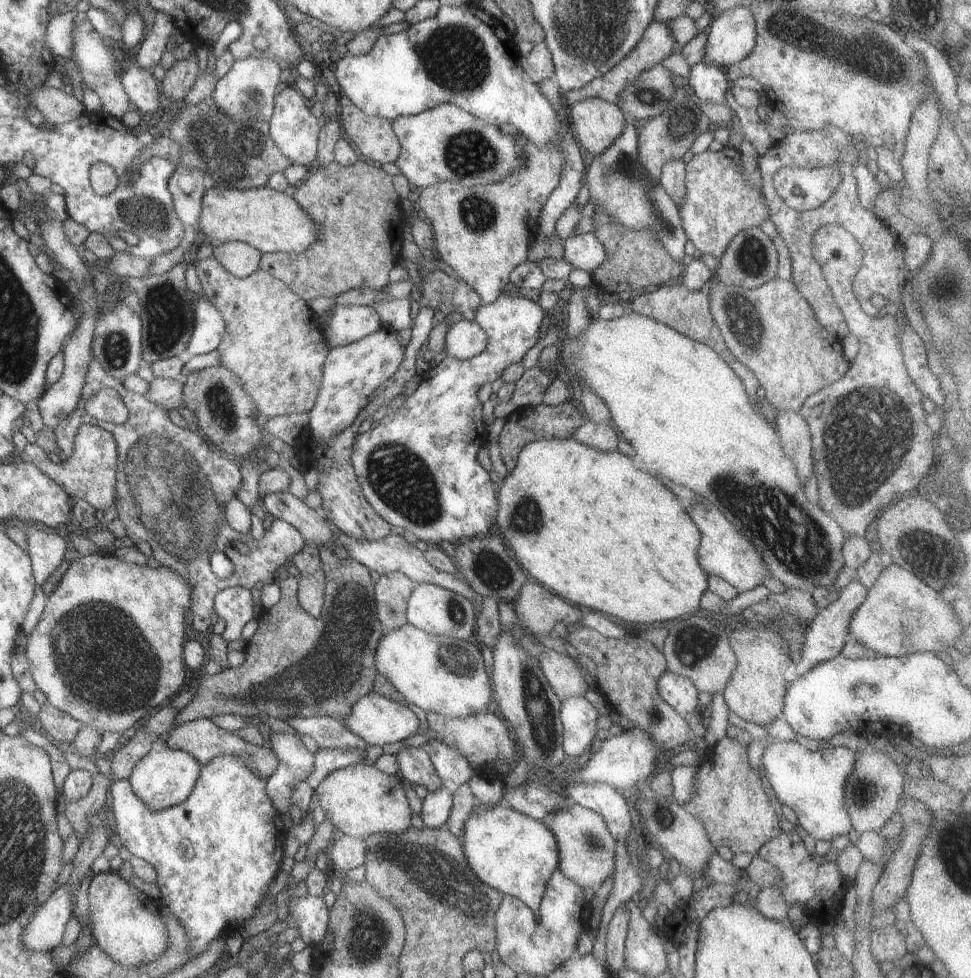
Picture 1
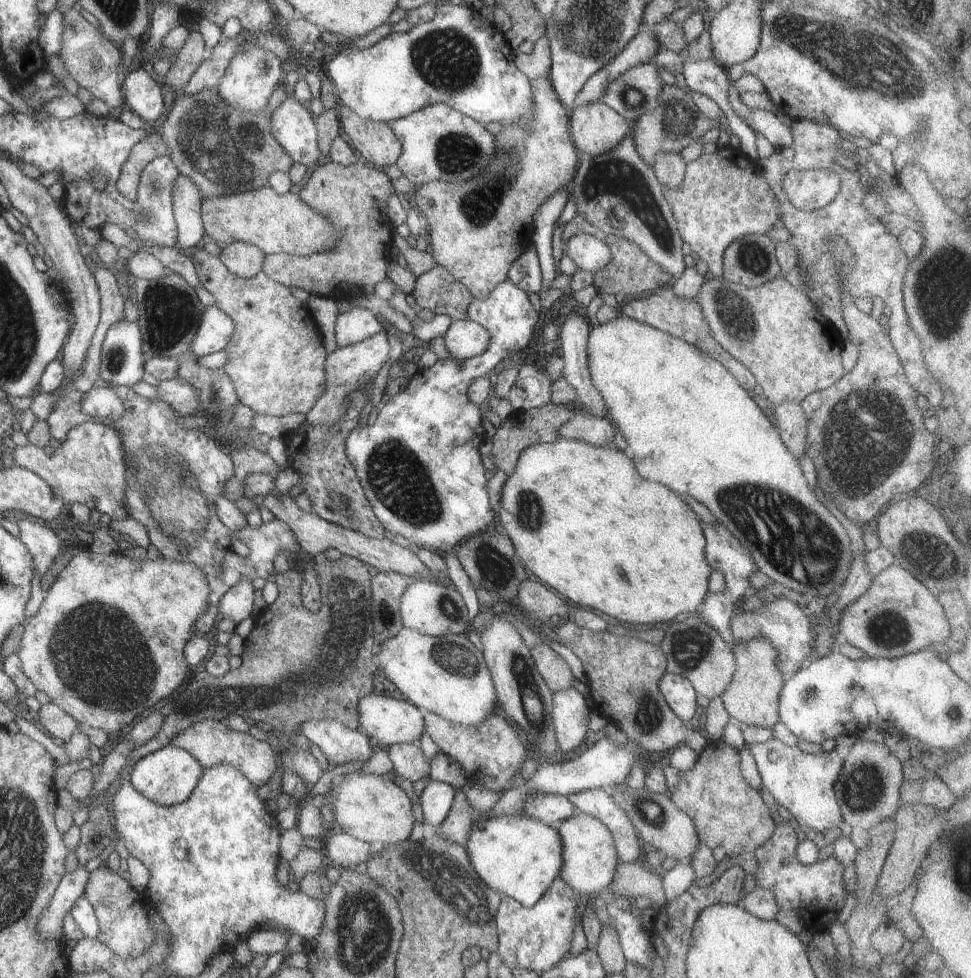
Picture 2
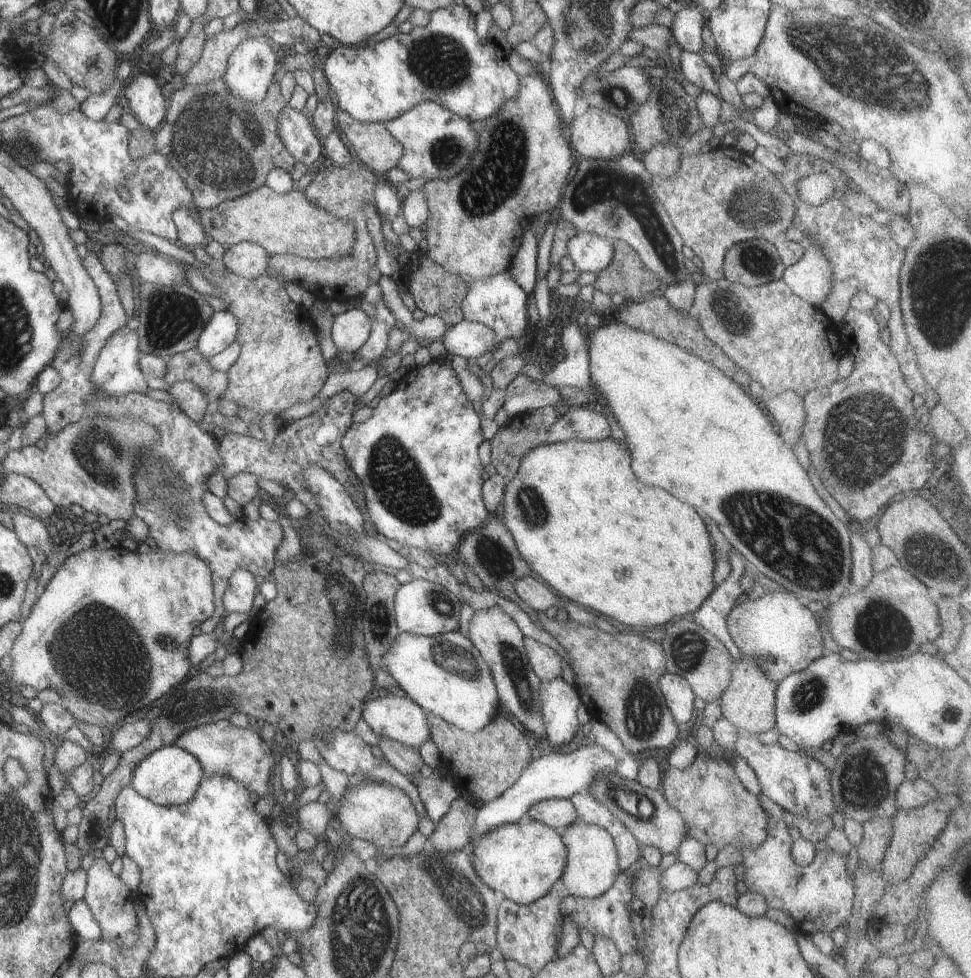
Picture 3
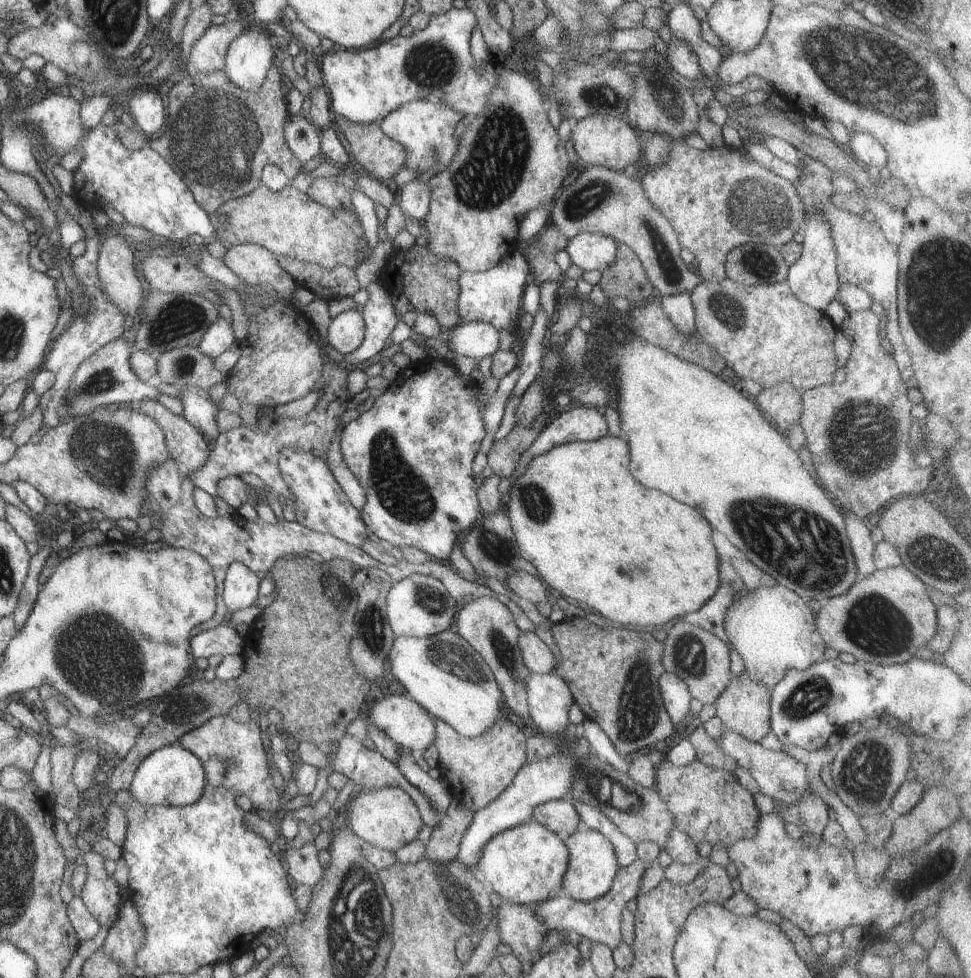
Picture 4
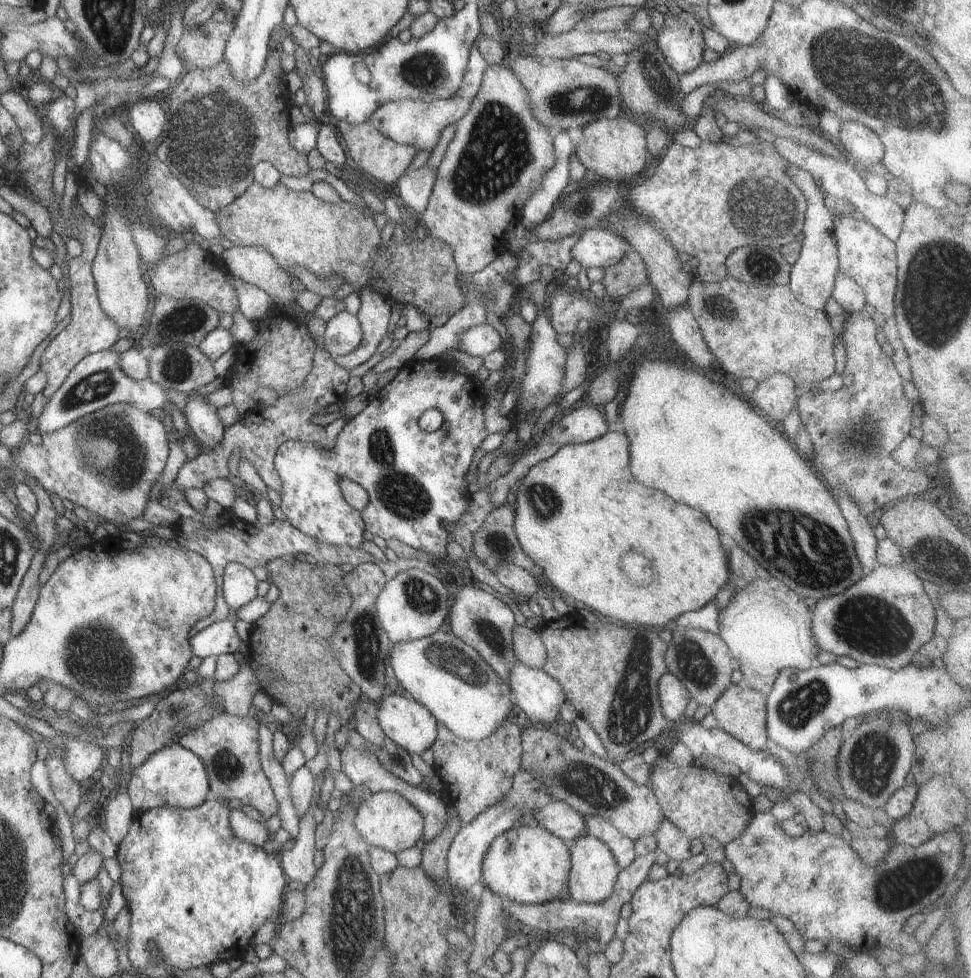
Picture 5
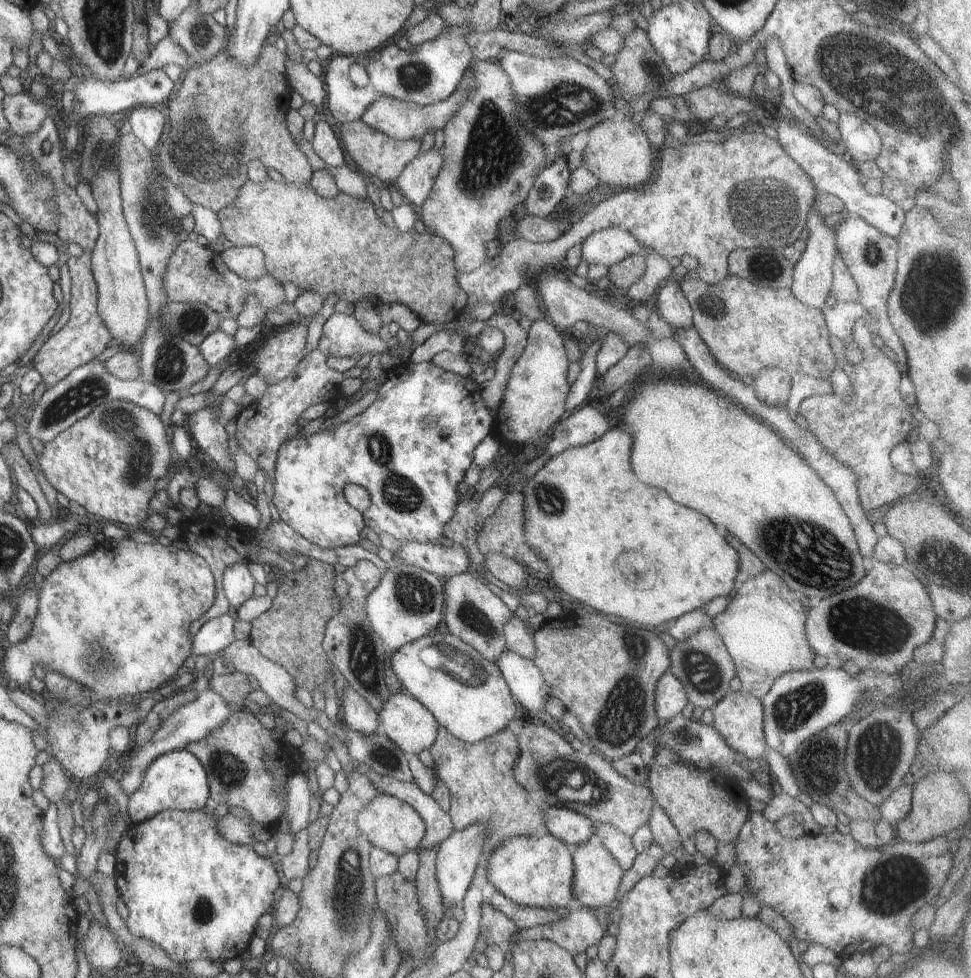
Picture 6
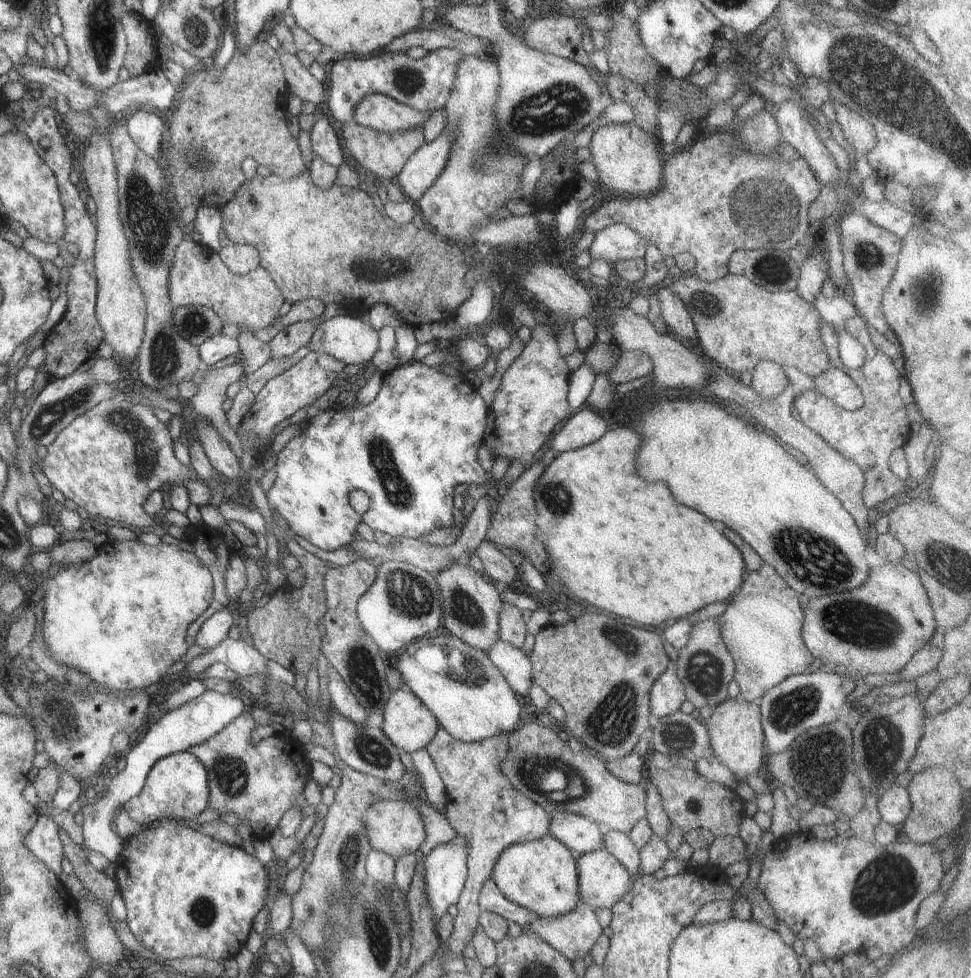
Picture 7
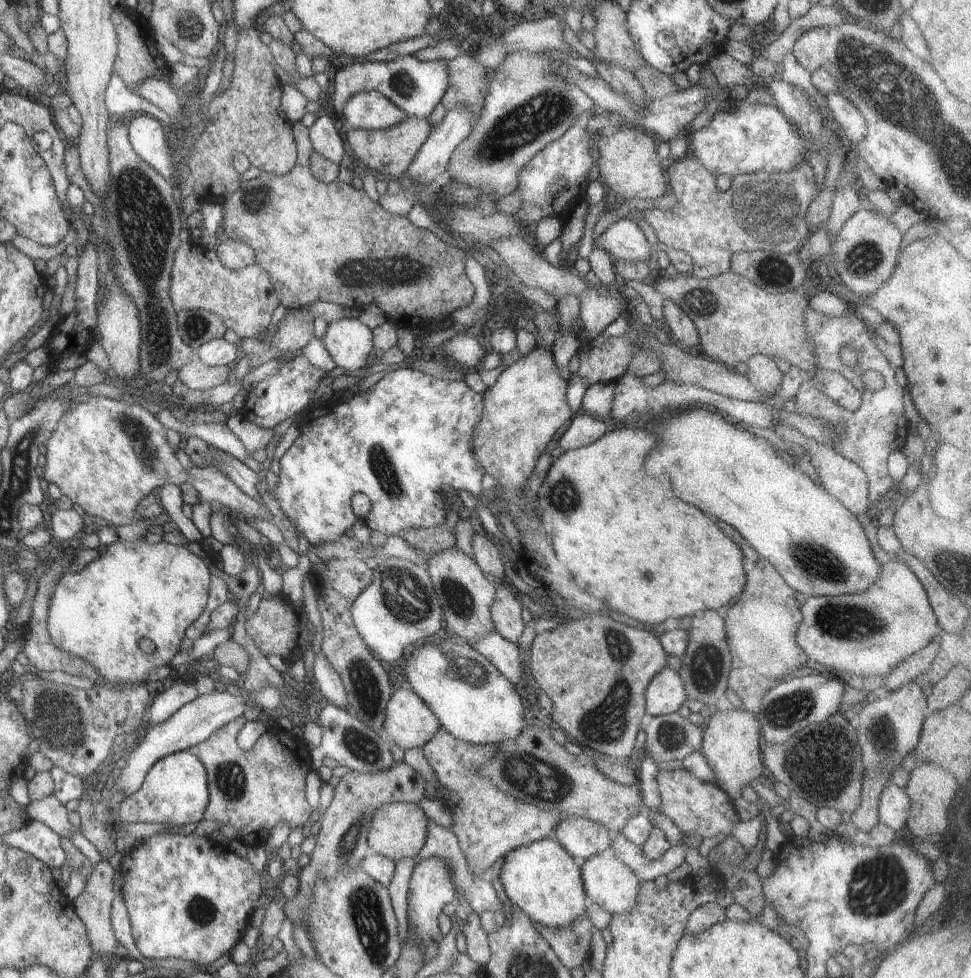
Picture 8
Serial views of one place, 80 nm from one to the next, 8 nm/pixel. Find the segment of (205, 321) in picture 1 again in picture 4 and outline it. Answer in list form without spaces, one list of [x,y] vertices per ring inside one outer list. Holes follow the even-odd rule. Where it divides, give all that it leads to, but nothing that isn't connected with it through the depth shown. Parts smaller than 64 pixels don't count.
[[[218,317],[202,335],[200,344],[196,347],[202,354],[215,359],[228,350],[236,340],[232,325],[223,317]]]

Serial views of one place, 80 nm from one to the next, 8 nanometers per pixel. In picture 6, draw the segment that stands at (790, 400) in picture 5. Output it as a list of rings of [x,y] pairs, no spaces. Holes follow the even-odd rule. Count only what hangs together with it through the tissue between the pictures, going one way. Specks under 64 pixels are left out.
[[[772,367],[754,377],[752,384],[757,399],[769,407],[786,407],[791,395],[792,375]]]

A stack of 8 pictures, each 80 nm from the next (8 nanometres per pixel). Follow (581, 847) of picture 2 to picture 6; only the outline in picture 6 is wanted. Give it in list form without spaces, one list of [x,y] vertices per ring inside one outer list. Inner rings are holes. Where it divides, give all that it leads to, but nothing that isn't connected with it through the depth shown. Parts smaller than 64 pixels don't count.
[[[590,842],[580,843],[572,848],[574,876],[572,879],[572,892],[575,904],[590,909],[599,909],[608,906],[617,895],[624,869],[611,855],[611,852],[602,844],[594,846]]]

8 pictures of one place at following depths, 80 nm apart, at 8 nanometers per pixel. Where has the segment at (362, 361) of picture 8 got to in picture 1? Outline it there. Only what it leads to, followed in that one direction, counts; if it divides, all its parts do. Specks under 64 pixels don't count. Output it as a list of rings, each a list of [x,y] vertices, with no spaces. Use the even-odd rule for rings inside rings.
[[[336,303],[329,317],[324,315],[323,318],[320,328],[330,349],[362,340],[384,326],[378,313],[372,307],[364,305]]]

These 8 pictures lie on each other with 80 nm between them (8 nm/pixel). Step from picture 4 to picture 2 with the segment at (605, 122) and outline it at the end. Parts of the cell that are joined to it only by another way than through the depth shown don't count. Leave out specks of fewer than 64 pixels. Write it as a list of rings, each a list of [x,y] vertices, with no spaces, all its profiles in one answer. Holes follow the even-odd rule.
[[[596,99],[586,107],[573,107],[569,129],[581,156],[600,156],[631,133],[632,124],[605,102]]]

